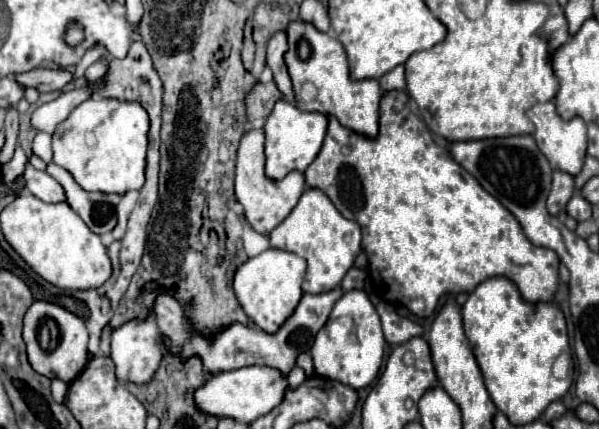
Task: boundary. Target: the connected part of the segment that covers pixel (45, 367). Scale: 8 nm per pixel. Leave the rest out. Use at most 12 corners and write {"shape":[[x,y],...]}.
{"shape":[[36,300],[22,338],[34,372],[70,384],[88,362],[84,322]]}

